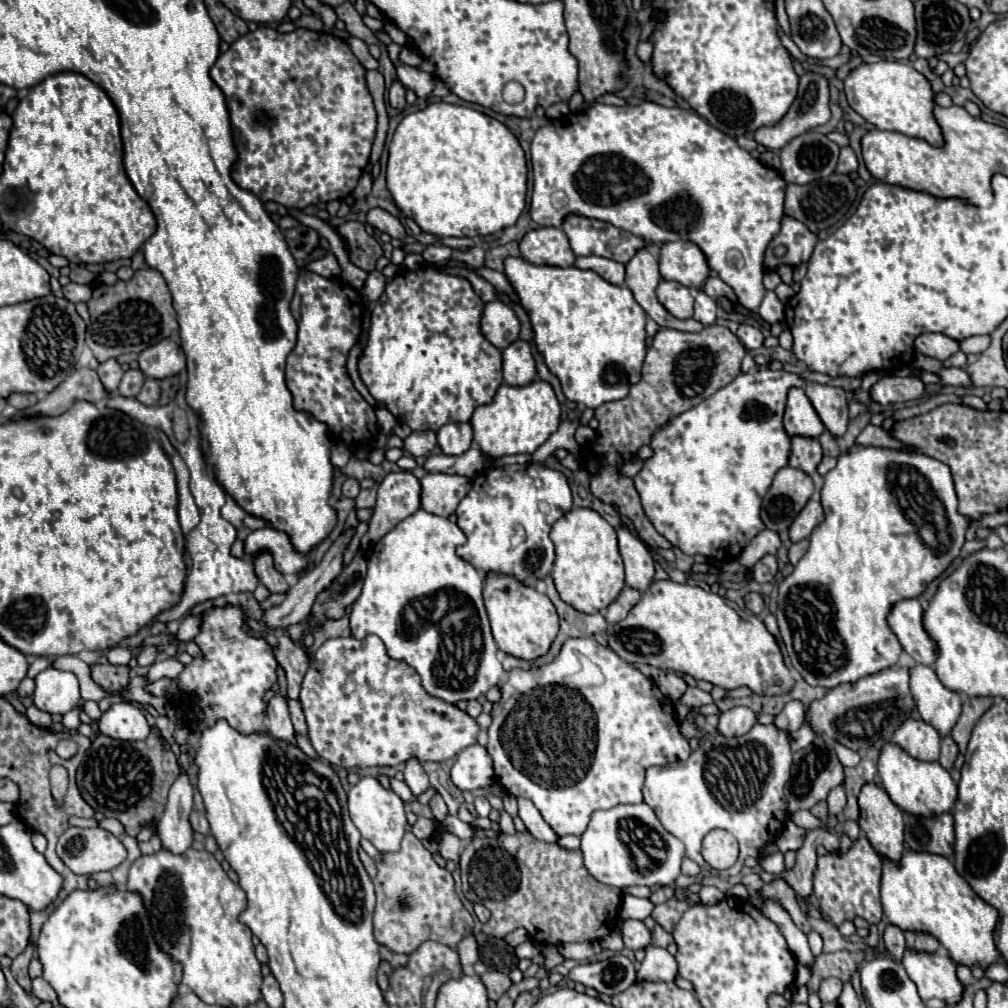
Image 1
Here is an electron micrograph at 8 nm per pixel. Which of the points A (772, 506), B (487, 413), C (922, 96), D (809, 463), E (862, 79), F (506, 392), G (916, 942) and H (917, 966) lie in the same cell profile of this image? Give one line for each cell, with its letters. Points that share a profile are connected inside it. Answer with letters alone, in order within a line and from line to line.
A
B F
C E
D
G
H

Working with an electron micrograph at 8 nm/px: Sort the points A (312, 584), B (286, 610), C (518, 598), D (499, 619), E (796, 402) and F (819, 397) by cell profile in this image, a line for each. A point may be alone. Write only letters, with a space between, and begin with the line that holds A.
A B
C D
E
F

